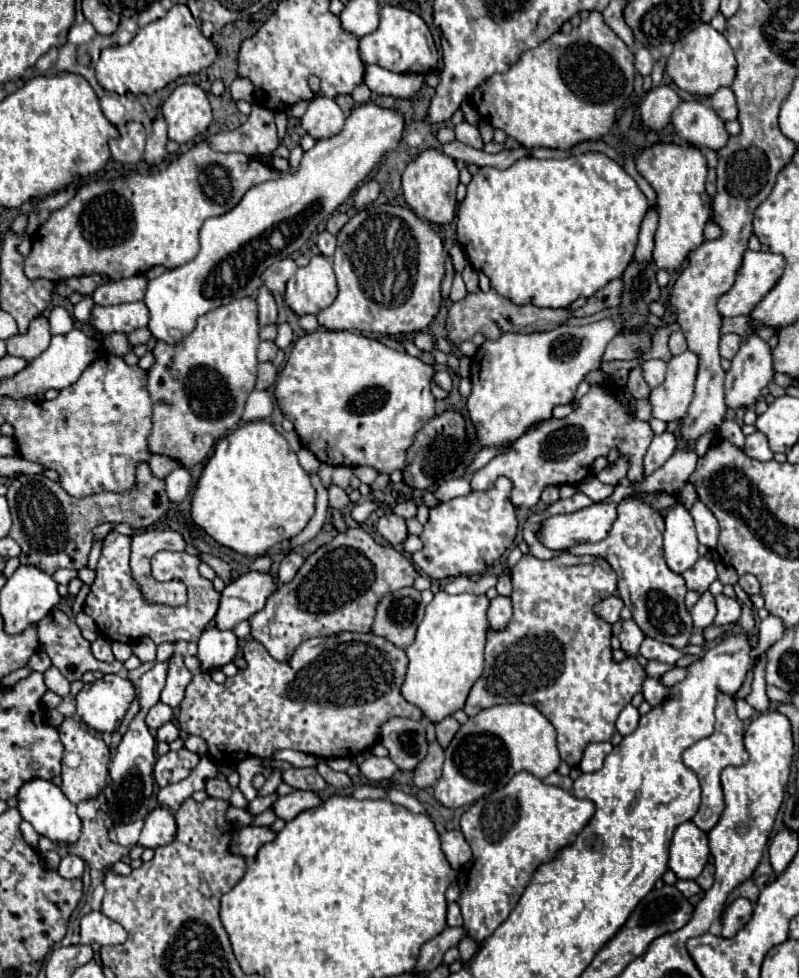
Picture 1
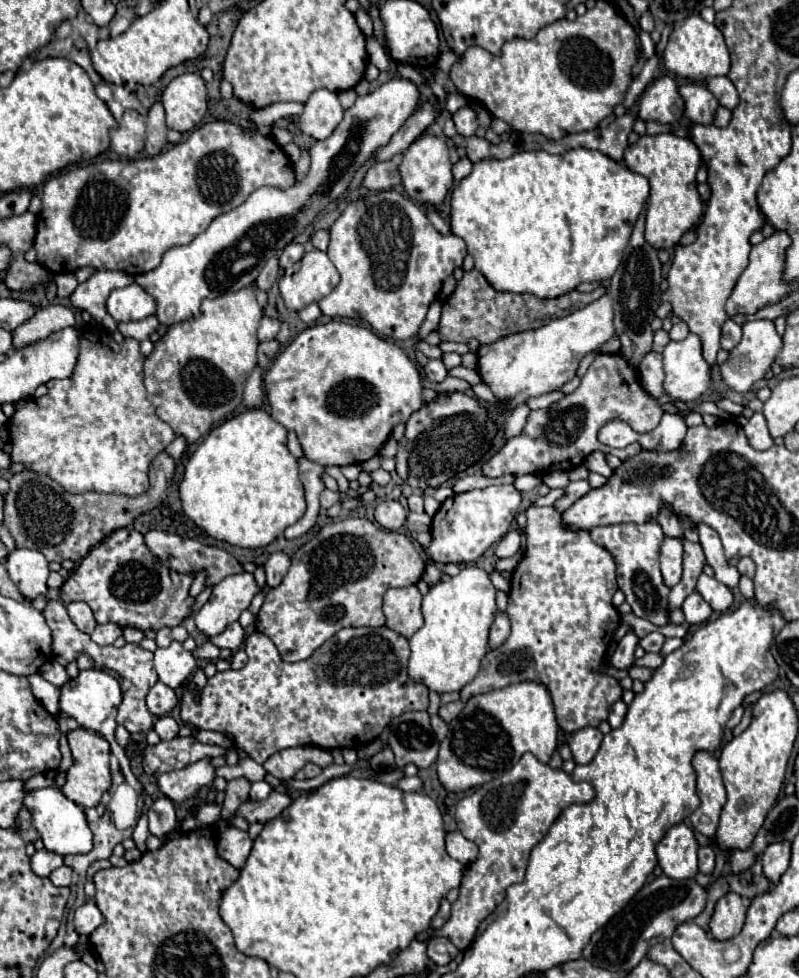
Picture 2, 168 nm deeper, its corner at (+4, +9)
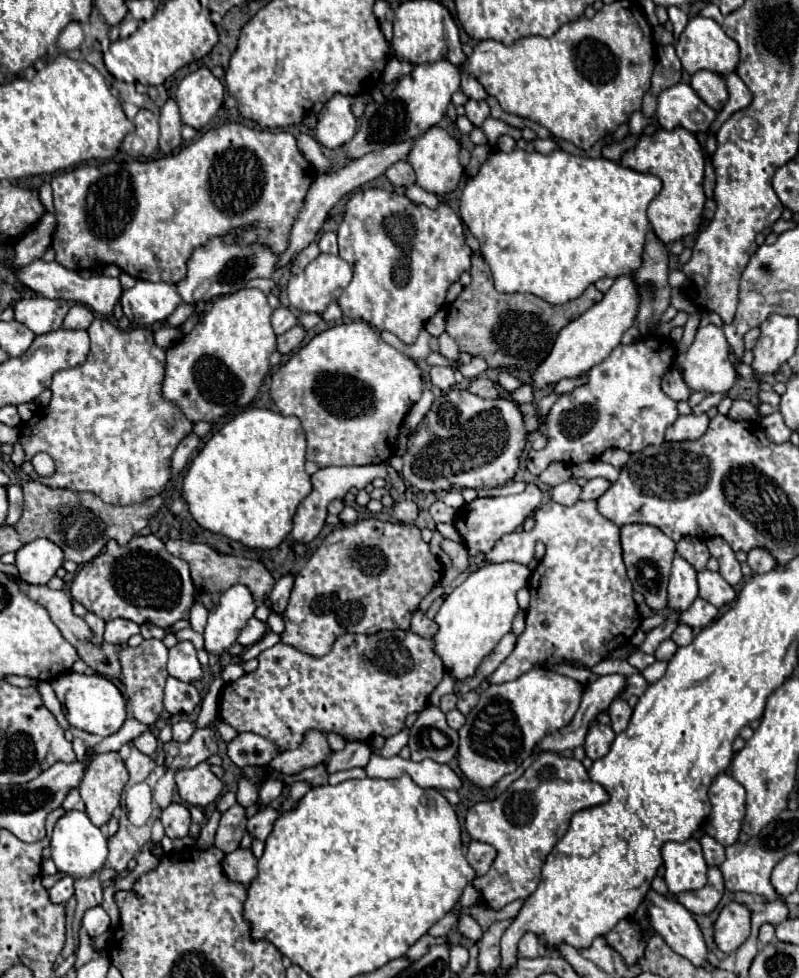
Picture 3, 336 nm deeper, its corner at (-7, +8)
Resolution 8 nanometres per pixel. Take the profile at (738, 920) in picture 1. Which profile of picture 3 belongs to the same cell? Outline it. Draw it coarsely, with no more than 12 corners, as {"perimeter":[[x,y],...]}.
{"perimeter":[[740,902],[722,908],[714,942],[732,952],[750,936],[752,912]]}

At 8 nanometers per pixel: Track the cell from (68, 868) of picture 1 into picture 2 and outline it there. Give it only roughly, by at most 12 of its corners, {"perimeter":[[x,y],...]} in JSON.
{"perimeter":[[59,867],[49,875],[57,887],[71,885],[71,869]]}

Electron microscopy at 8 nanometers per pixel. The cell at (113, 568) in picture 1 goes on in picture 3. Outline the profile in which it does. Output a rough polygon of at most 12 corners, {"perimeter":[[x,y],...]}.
{"perimeter":[[154,534],[108,542],[70,594],[106,622],[190,618],[188,564]]}

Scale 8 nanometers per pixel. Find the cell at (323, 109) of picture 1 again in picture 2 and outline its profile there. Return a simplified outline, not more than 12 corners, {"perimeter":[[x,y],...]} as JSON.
{"perimeter":[[317,89],[305,103],[299,127],[325,139],[343,119],[337,93]]}

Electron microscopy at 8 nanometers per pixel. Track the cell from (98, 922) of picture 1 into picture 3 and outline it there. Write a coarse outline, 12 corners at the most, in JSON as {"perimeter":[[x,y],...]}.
{"perimeter":[[102,906],[84,914],[82,926],[90,936],[110,928],[110,916]]}

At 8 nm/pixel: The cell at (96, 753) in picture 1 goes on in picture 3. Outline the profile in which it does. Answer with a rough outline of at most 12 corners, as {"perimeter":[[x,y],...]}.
{"perimeter":[[118,752],[90,756],[78,790],[92,824],[120,804]]}

